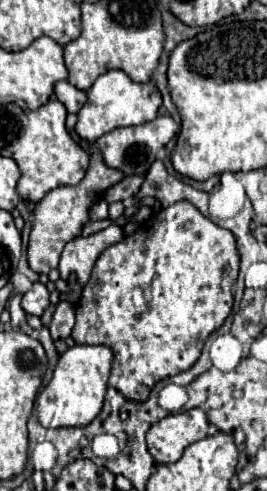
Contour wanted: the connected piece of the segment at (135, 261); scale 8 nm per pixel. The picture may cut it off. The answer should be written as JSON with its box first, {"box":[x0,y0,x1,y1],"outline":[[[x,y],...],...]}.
{"box":[71,202,239,400],"outline":[[[175,202],[145,220],[143,228],[133,236],[105,248],[93,266],[89,282],[83,286],[71,336],[77,344],[89,342],[109,346],[115,352],[109,386],[129,400],[147,400],[151,388],[159,380],[185,372],[197,362],[207,336],[225,322],[233,308],[233,284],[237,272],[239,254],[233,234],[213,224],[193,204]]]}

